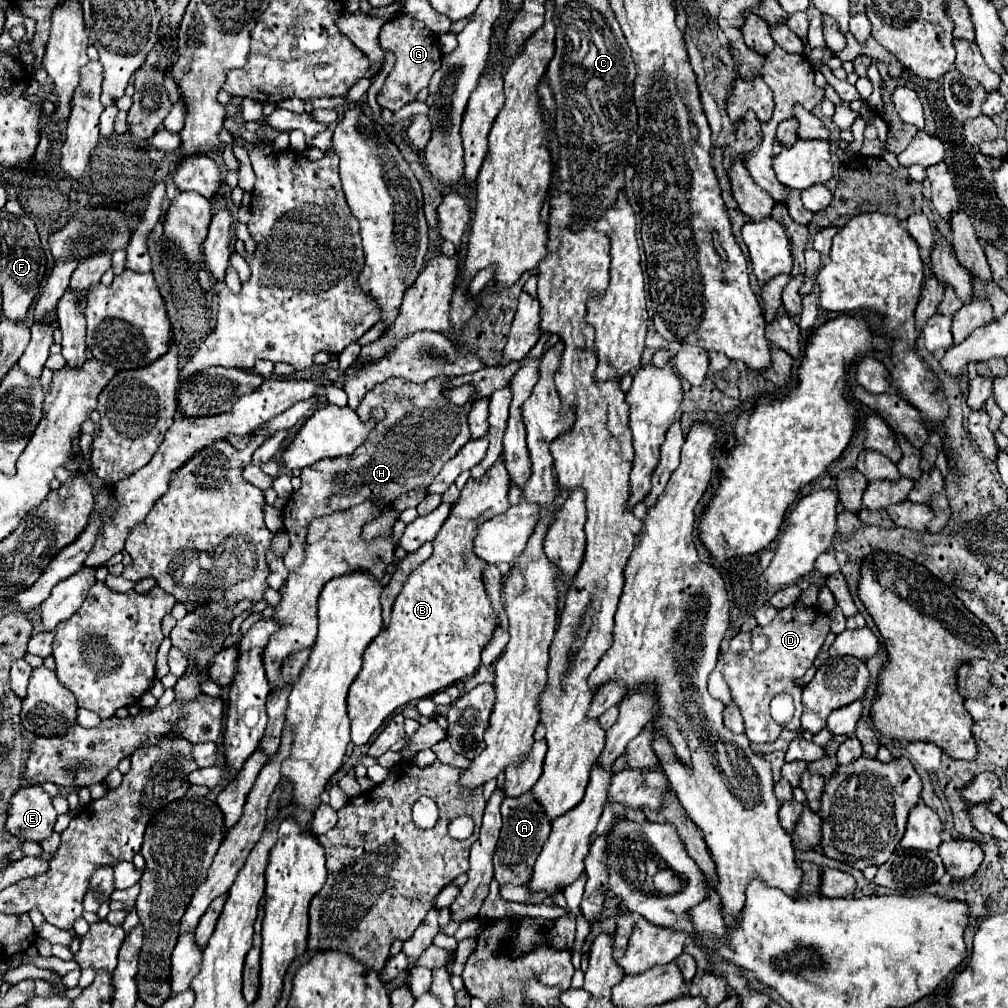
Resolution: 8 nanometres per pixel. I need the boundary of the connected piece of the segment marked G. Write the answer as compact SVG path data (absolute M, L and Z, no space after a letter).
M398 13L392 21L382 25L382 29L380 29L380 45L382 45L384 51L394 51L396 65L390 71L390 75L386 77L384 87L378 93L378 103L384 109L398 111L406 103L414 101L420 89L428 87L432 73L440 67L440 61L442 61L440 43L438 43L438 37L432 35L432 31L422 21L418 21L418 19L410 17L410 15Z

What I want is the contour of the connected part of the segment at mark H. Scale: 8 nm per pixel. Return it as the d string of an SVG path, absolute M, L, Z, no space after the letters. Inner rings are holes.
M440 375L440 377L430 379L426 383L420 383L420 385L412 383L412 381L398 379L398 377L382 381L380 385L376 385L376 389L372 389L364 395L364 401L356 409L356 413L362 421L372 419L372 409L374 407L382 407L386 411L384 419L378 421L374 431L366 437L364 445L360 445L352 455L336 457L336 459L324 459L324 461L318 461L316 465L310 465L308 469L302 469L302 475L300 475L302 487L292 493L286 507L282 509L284 529L290 537L290 549L284 555L284 565L290 571L298 569L300 563L304 561L306 531L308 531L308 525L310 525L312 519L324 517L324 515L330 515L330 513L336 513L336 511L346 511L346 509L356 507L364 501L370 501L374 505L390 505L402 493L408 493L416 487L428 489L428 485L440 473L442 465L448 459L452 459L464 443L470 441L468 415L464 413L464 409L458 407L458 405L444 405L444 401L446 401L444 393L450 389L450 379L452 377L448 377L448 375Z

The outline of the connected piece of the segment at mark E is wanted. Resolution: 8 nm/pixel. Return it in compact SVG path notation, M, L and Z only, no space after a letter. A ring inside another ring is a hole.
M38 785L18 789L12 797L12 809L8 809L6 823L6 829L16 833L22 841L48 839L56 823L56 811L50 795Z

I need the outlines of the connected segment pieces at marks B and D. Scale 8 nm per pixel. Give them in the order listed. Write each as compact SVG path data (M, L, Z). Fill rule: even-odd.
M500 455L500 461L496 461L480 481L468 479L450 517L434 539L432 557L410 573L394 601L388 627L368 645L364 669L358 673L348 693L354 745L368 743L374 731L398 707L476 673L480 653L492 639L498 617L484 589L482 571L486 569L486 561L474 555L474 539L476 529L484 521L510 509L508 489L510 475Z
M800 601L784 607L778 611L776 619L766 625L766 627L756 627L748 633L738 633L728 649L722 653L722 661L724 661L724 679L732 691L732 699L734 703L740 707L742 717L744 717L744 725L746 725L746 735L750 741L754 743L774 743L780 735L780 731L784 729L782 725L778 725L772 717L770 717L770 701L780 695L780 693L788 693L794 699L796 705L796 713L792 717L792 721L786 725L790 731L798 731L800 729L800 715L802 715L802 703L800 703L800 695L802 695L802 687L794 685L796 679L802 679L804 673L812 667L826 635L830 633L830 615L816 609L816 607L806 607L800 605ZM752 635L766 635L770 639L770 645L764 653L754 653L750 647L750 637Z

